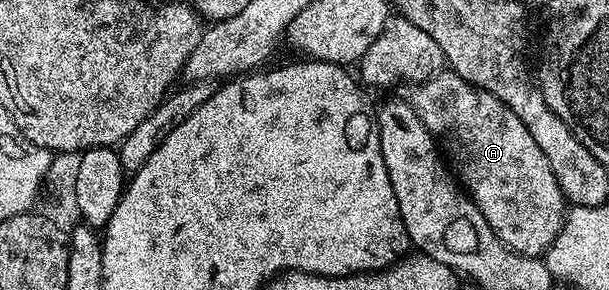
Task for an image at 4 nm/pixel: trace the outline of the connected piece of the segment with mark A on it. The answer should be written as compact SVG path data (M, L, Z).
M444 69L437 75L416 83L410 88L409 102L411 108L421 117L425 129L434 135L446 152L445 159L456 180L464 191L470 195L477 209L489 221L493 233L506 247L522 255L546 256L553 245L557 233L563 228L565 218L565 200L553 169L549 169L549 160L541 153L537 141L529 134L529 129L493 93L480 91L469 81L457 77L454 71Z

